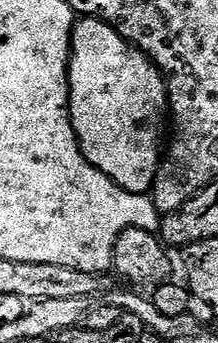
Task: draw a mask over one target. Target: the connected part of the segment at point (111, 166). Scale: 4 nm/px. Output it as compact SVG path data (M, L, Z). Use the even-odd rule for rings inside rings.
M84 16L72 27L68 107L80 151L88 163L126 192L147 195L162 161L160 137L166 134L168 87L160 69L99 18Z

